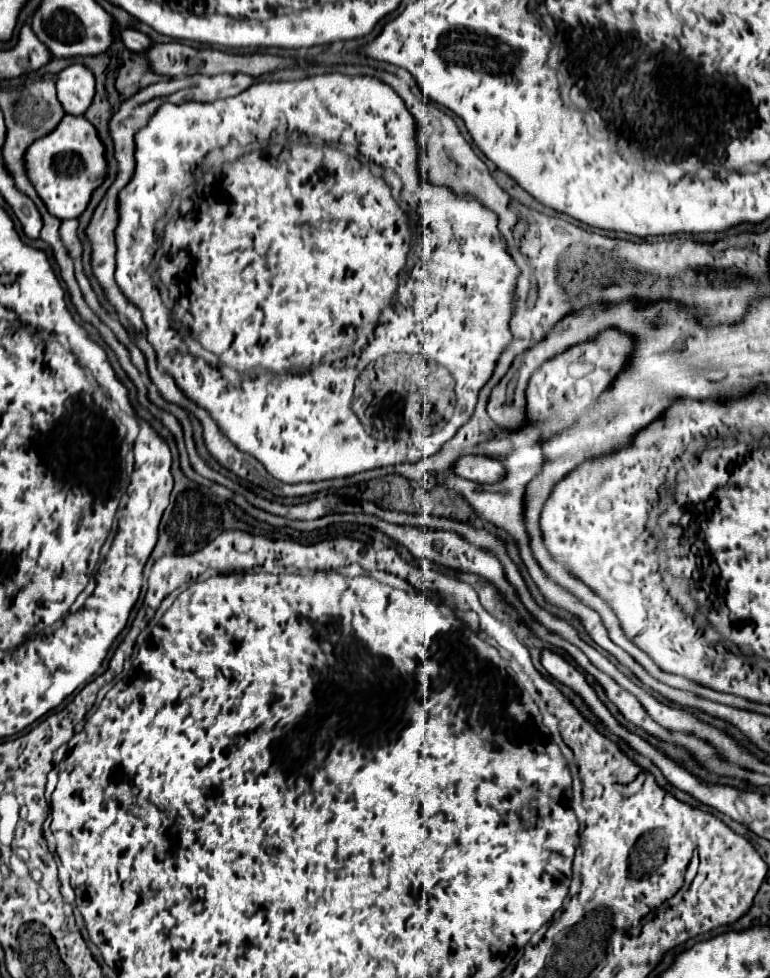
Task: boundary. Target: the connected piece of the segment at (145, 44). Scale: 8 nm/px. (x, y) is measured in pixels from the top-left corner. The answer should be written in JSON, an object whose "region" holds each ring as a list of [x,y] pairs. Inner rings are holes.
{"region":[[[130,28],[128,30],[122,30],[120,32],[120,38],[122,38],[122,42],[126,44],[128,50],[138,52],[138,54],[144,54],[152,46],[150,36],[146,36],[146,34],[138,32],[138,30],[130,30]]]}

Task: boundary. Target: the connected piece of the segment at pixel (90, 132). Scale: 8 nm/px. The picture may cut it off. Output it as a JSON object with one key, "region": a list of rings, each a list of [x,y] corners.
{"region":[[[70,114],[62,118],[54,132],[36,140],[28,148],[24,158],[28,176],[52,216],[60,220],[78,218],[86,210],[92,190],[96,190],[108,176],[108,160],[104,152],[106,148],[98,136],[98,130],[84,116]]]}

